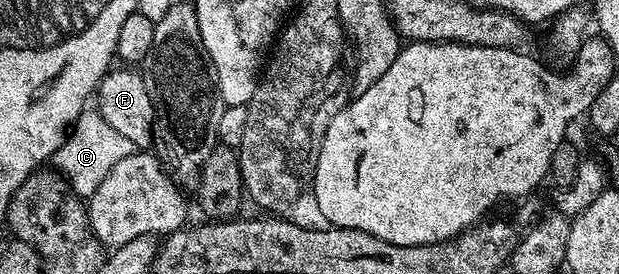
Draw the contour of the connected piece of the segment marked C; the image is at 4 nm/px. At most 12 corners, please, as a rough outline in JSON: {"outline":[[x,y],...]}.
{"outline":[[92,108],[52,157],[89,198],[135,146]]}

